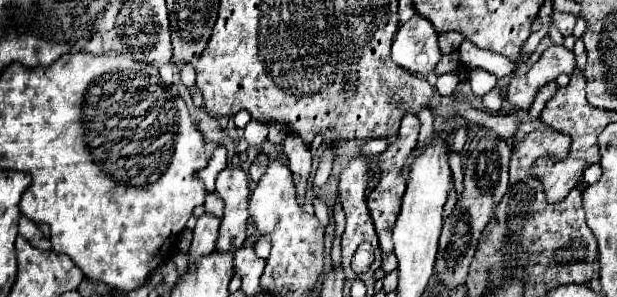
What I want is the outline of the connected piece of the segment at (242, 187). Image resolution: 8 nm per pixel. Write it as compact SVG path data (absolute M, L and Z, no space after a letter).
M224 168L216 180L216 194L226 202L224 218L220 224L220 234L216 242L216 250L220 252L234 252L246 240L246 226L248 226L248 202L250 202L250 188L248 188L248 174L242 168Z

